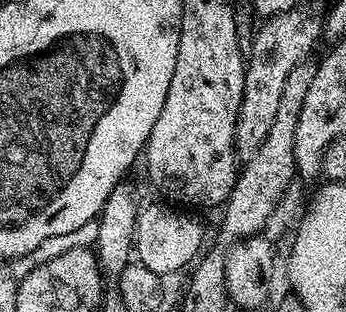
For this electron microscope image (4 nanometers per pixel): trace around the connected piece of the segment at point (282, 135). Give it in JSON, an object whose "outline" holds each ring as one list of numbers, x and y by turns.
{"outline":[[310,63,295,65,286,78,286,87,282,87,282,99,278,102,278,112,274,115,274,124,266,131,262,147,253,157,243,162,236,174,236,182,227,201,222,206,224,222,220,225,220,237,227,243,243,241,245,237,255,237,265,232,268,220,276,213,284,192,288,189,292,177,297,176,294,159,294,131,298,131,298,115,302,113,302,102,306,91,310,91,310,82,314,80,316,65]]}

